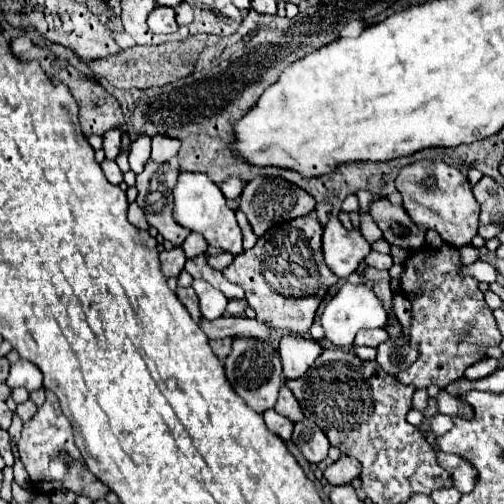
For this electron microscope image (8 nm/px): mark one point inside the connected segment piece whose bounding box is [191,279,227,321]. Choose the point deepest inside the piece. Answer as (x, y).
(212, 301)

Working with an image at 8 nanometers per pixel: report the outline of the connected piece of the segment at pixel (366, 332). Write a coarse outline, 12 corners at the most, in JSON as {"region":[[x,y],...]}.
{"region":[[363,329],[355,337],[355,345],[377,347],[385,343],[385,329]]}

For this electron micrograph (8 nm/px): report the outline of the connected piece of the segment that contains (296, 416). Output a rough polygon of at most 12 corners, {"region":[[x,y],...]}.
{"region":[[279,389],[275,411],[289,417],[293,423],[303,419],[301,407],[287,389]]}

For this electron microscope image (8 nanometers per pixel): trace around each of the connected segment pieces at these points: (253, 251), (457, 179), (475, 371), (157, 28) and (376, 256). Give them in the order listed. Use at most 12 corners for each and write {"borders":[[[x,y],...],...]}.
{"borders":[[[313,215],[223,269],[249,307],[303,337],[337,275]],[[417,161],[395,185],[419,227],[453,247],[477,233],[467,177]],[[481,359],[465,371],[467,379],[483,379],[497,371],[497,359]],[[157,5],[147,25],[153,33],[177,31],[175,9]],[[371,251],[365,261],[375,269],[391,269],[391,255]]]}

